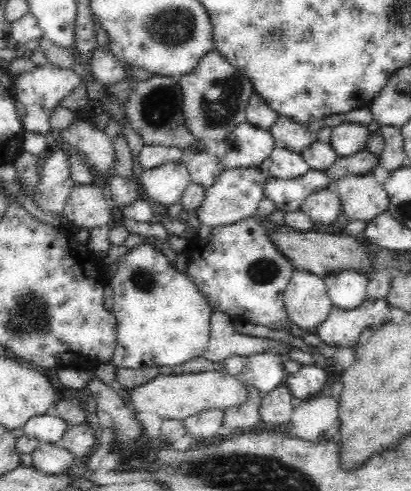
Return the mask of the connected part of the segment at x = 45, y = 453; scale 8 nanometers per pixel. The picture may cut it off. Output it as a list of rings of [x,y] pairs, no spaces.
[[[42,443],[32,452],[33,467],[43,474],[61,475],[75,464],[73,453],[56,443]]]

